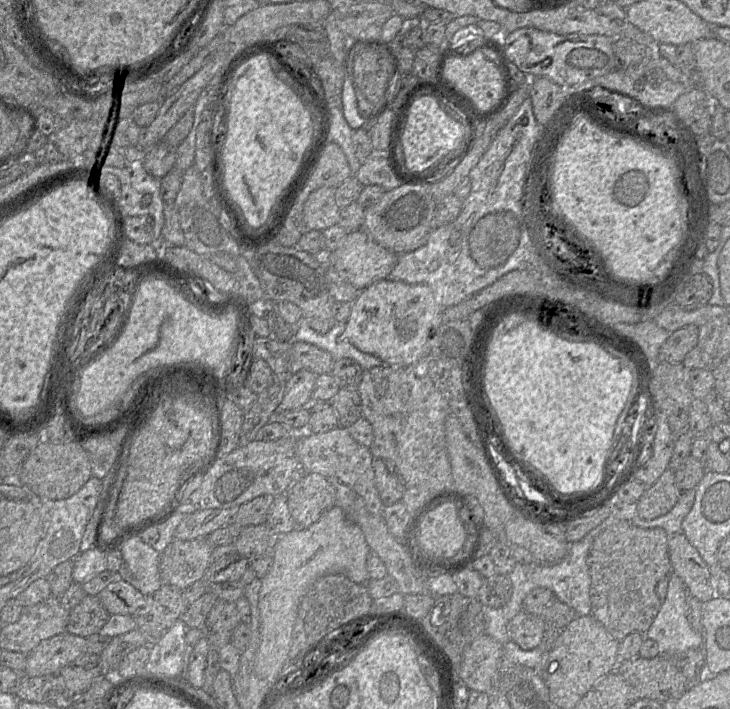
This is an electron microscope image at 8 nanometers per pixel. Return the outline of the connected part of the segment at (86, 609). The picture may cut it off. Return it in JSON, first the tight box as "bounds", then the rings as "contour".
{"bounds":[66,595,110,638],"contour":[[[85,595],[82,601],[70,611],[66,631],[87,638],[99,633],[109,617],[110,614],[97,596]]]}

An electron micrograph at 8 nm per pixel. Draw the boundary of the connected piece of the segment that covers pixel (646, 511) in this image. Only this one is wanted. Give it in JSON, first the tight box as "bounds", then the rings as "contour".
{"bounds":[637,469,679,520],"contour":[[[667,469],[650,487],[646,487],[637,501],[637,512],[644,520],[653,520],[668,513],[677,503],[679,493],[674,471]]]}

